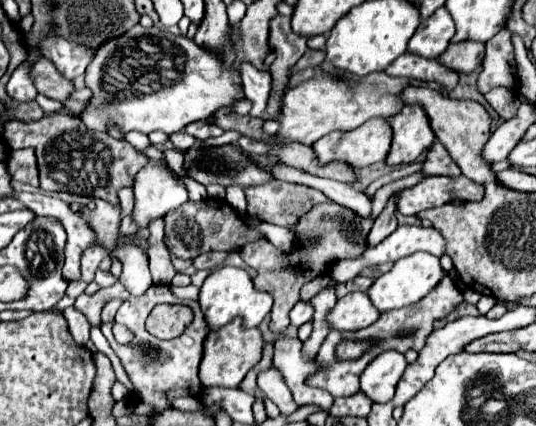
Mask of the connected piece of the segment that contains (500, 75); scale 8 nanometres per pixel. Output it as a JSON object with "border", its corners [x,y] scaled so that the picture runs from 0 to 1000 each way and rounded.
{"border":[[[938,63],[924,87],[916,87],[905,101],[901,167],[894,171],[894,190],[890,190],[890,204],[897,218],[909,218],[927,200],[965,204],[957,106],[953,106],[953,77],[946,73],[946,63]]]}

